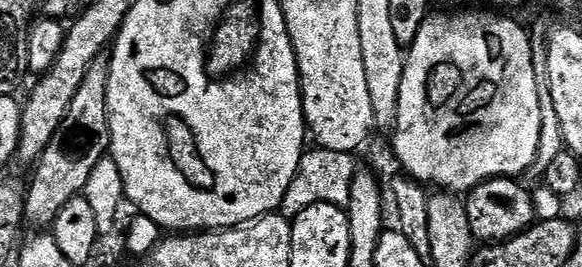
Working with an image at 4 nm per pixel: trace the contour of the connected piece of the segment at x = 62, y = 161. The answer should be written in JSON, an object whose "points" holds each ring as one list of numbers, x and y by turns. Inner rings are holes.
{"points":[[99,54,87,69,79,91,71,100,71,105,63,117,53,140,46,145,39,162,32,168,33,180,27,183,25,192,24,222,33,229,49,229,53,222,66,214,73,200,84,192,87,181,97,174,99,161,110,154,109,106,107,105,107,85,109,84,108,54]]}

